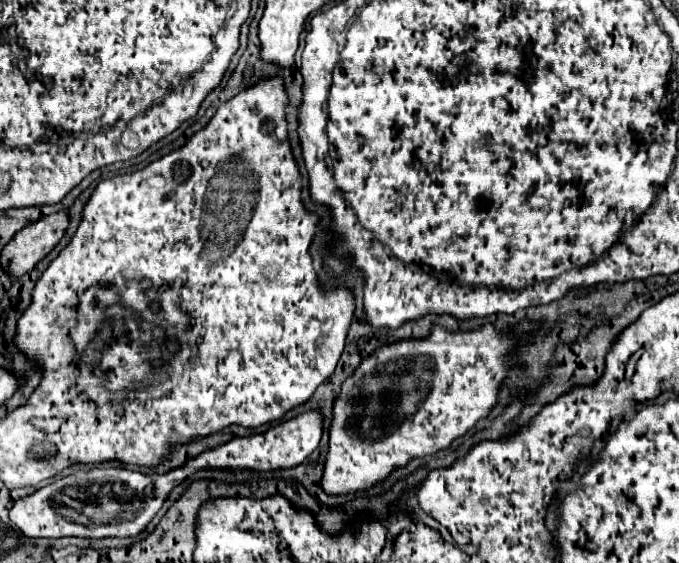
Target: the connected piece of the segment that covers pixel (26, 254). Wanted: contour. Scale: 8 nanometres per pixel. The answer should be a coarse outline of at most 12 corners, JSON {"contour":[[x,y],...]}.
{"contour":[[61,210],[19,230],[3,248],[1,266],[21,276],[65,236]]}

